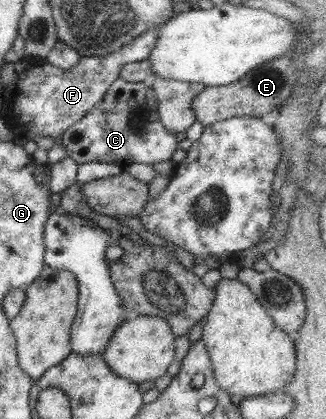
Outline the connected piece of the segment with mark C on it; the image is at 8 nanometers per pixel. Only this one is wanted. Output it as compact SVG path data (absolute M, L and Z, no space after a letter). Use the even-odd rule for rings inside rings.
M118 78L112 83L104 98L92 110L89 110L82 120L78 120L64 131L59 142L66 149L68 157L78 164L102 162L116 164L124 170L132 163L153 165L156 162L171 160L178 144L175 135L166 129L160 120L158 102L150 83L126 82L122 78Z

